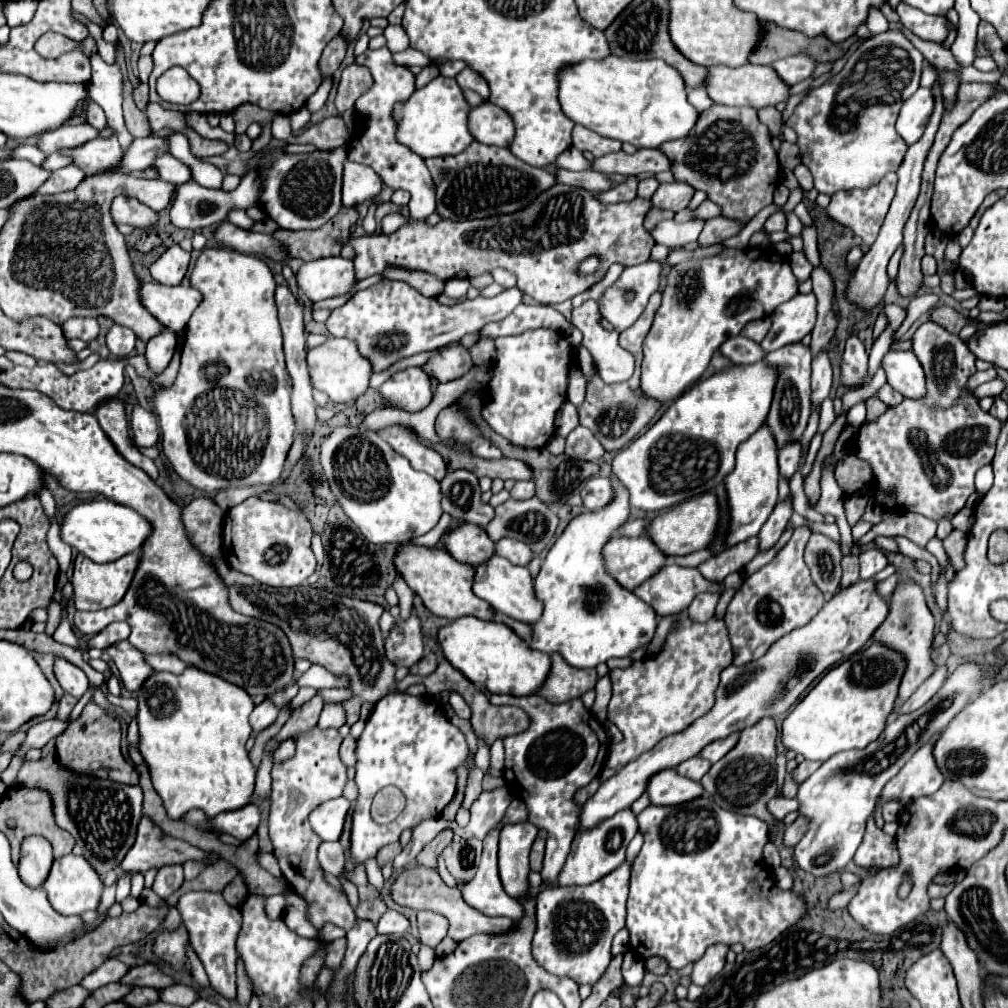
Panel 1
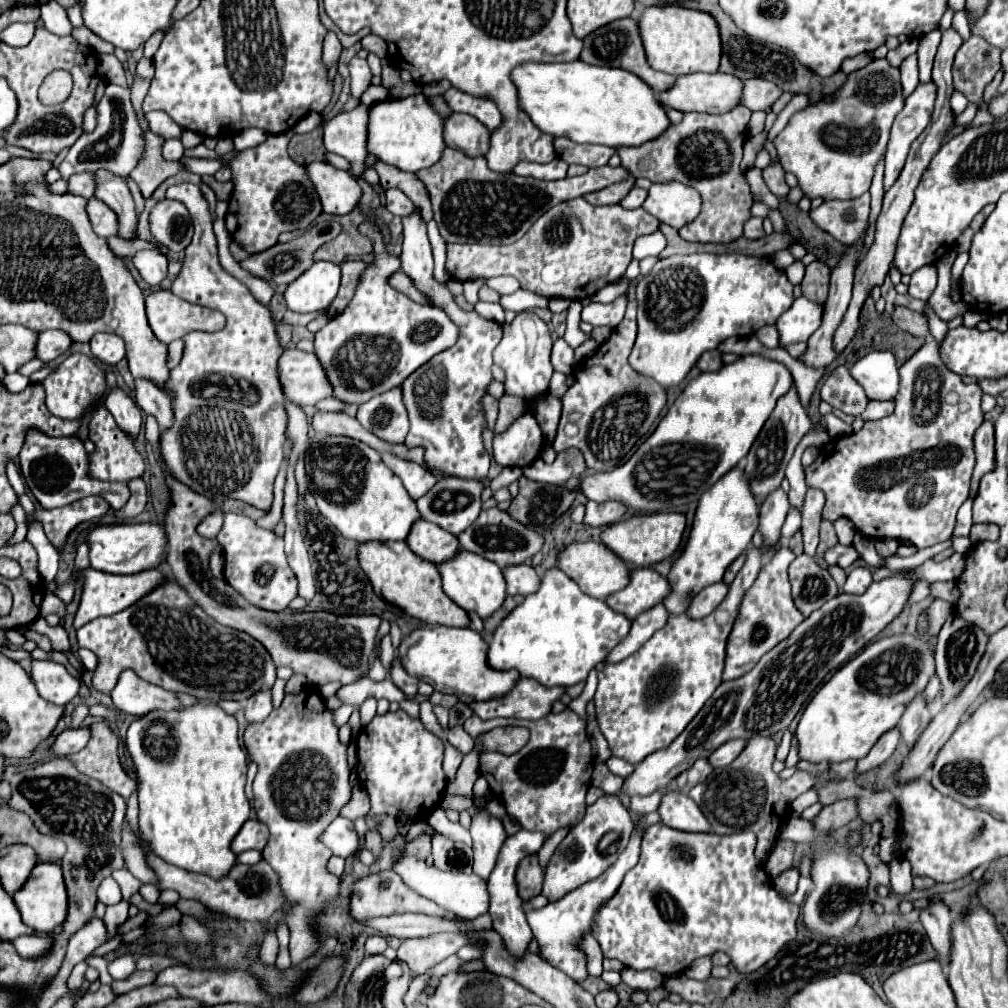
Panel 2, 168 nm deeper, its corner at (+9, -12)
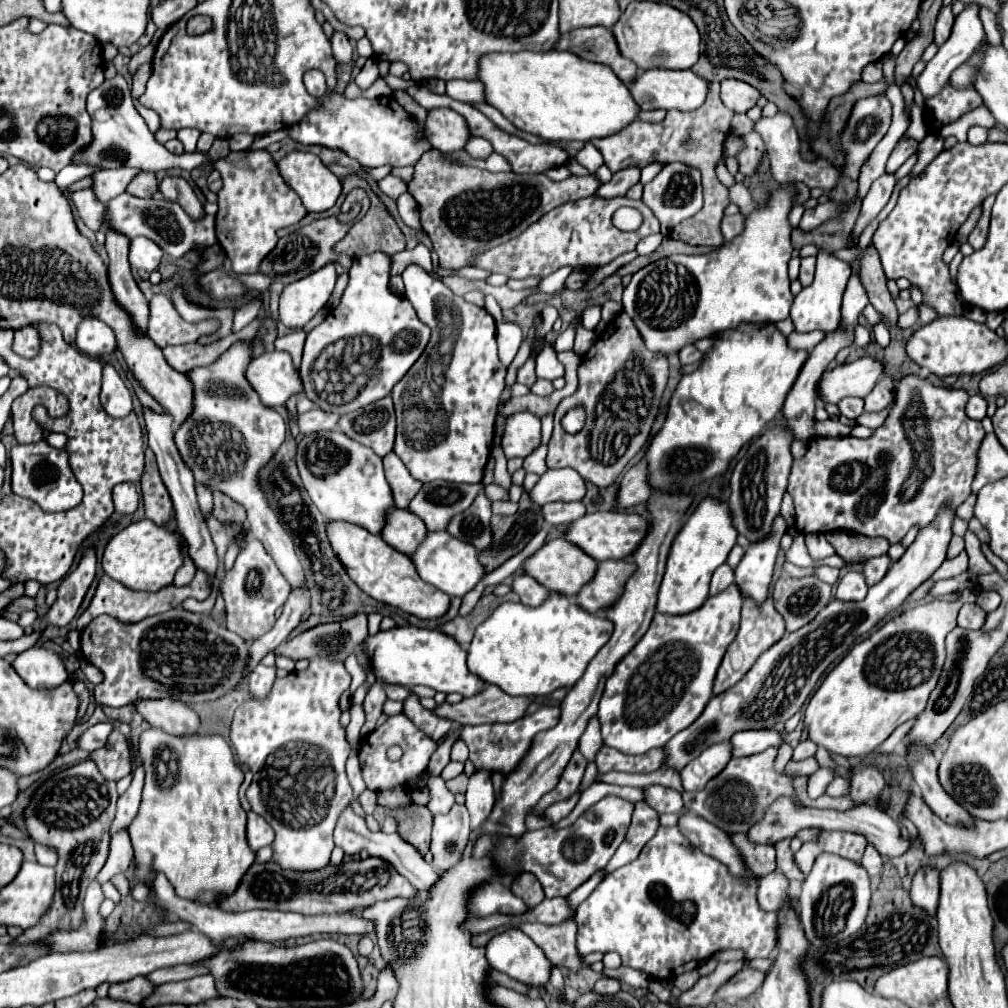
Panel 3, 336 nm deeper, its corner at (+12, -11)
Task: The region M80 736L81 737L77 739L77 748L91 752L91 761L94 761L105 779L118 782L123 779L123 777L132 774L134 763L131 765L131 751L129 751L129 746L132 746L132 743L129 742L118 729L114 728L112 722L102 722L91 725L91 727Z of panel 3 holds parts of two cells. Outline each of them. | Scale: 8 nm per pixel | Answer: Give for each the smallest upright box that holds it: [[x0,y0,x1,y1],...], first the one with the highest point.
[[77,722,114,752],[90,728,134,782]]

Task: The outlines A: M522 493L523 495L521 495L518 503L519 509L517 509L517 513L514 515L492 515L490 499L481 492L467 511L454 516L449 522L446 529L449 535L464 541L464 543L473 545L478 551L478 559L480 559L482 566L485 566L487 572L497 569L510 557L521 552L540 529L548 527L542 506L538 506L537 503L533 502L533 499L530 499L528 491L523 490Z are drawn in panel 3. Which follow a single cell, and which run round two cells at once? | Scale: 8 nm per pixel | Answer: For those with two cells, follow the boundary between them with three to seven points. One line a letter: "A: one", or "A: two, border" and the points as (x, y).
A: two, border (492, 515), (489, 521), (493, 537), (492, 545), (490, 548), (478, 552)

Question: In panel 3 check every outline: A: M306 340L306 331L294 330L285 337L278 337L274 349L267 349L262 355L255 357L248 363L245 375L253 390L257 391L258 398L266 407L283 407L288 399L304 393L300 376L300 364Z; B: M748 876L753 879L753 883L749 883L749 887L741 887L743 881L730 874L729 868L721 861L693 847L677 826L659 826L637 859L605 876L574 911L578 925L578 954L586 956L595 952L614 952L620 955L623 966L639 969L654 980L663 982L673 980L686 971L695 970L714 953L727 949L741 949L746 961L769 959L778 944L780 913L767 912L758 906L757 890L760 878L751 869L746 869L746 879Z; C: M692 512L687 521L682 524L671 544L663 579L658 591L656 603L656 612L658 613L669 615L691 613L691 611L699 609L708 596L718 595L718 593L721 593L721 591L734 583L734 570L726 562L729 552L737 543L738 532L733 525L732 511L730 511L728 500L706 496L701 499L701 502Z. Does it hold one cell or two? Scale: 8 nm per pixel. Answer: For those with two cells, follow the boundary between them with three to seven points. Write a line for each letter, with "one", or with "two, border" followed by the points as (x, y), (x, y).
A: two, border (274, 349), (285, 350), (290, 355), (292, 363), (298, 369)
B: one
C: two, border (725, 562), (712, 573), (709, 581), (708, 595)

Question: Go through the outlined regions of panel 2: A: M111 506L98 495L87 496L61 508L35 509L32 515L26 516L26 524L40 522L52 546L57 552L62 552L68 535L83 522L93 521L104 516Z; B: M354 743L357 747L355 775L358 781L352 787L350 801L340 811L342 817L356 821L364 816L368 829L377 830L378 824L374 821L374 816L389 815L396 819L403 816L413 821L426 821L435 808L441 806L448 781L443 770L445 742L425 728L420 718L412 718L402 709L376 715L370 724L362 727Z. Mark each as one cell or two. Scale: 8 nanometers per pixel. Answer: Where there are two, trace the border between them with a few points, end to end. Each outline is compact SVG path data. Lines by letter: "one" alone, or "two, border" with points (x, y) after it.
A: one
B: two, border (358, 781), (367, 793), (370, 803), (369, 812), (364, 816)

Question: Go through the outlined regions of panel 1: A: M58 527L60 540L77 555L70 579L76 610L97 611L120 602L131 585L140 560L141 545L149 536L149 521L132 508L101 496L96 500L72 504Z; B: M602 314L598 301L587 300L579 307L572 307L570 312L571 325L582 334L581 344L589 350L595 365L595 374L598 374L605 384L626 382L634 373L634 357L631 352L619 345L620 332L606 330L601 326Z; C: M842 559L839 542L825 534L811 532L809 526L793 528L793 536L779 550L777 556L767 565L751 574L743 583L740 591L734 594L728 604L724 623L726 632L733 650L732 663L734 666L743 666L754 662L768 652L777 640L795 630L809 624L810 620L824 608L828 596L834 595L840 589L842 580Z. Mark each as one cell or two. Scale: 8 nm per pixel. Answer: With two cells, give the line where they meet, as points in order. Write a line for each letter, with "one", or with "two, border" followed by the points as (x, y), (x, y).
A: two, border (139, 551), (131, 551), (108, 562), (97, 562), (83, 553), (76, 553)
B: one
C: two, border (812, 533), (805, 544), (803, 559), (810, 572), (812, 581), (827, 596)

